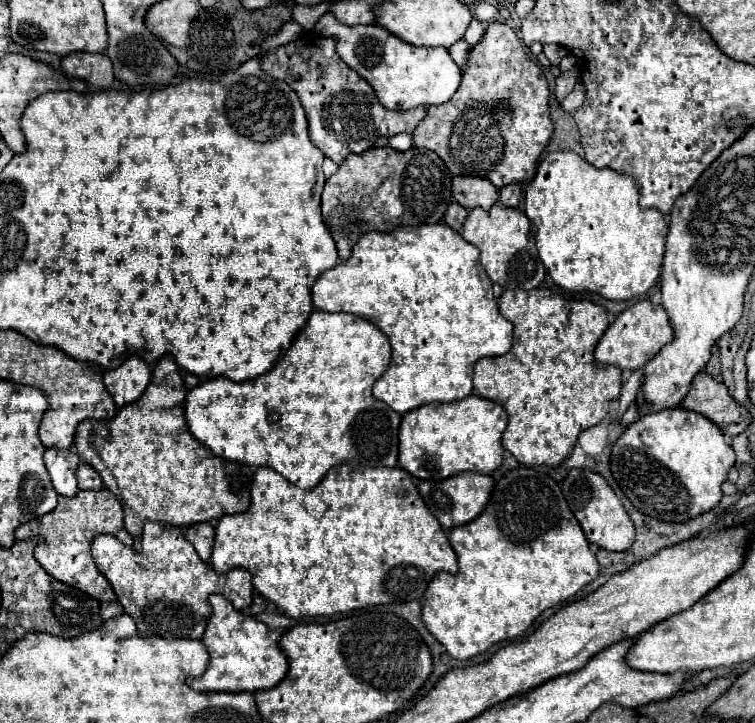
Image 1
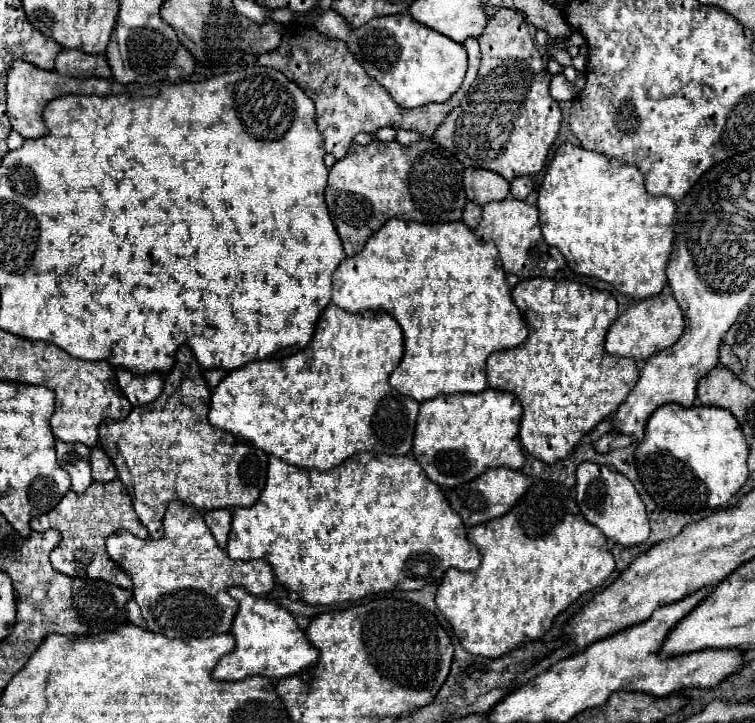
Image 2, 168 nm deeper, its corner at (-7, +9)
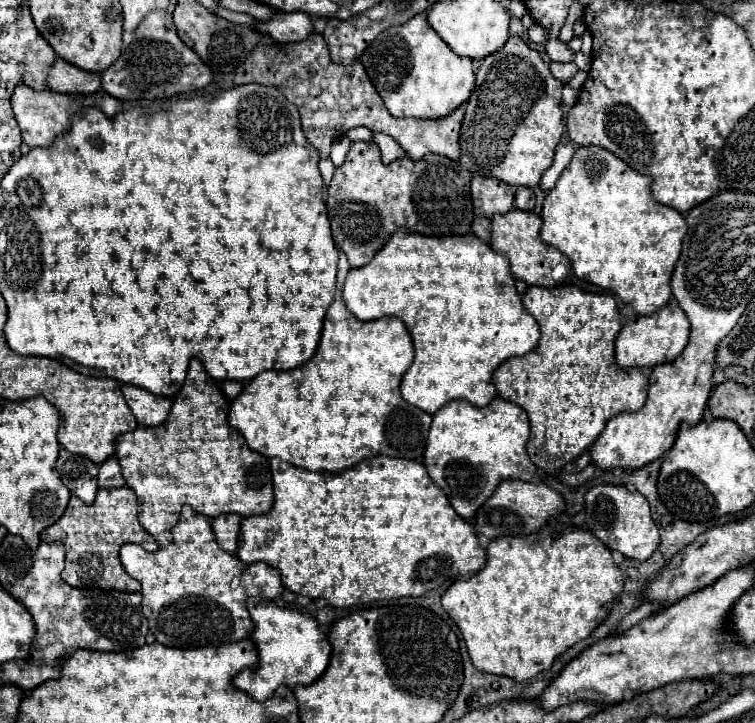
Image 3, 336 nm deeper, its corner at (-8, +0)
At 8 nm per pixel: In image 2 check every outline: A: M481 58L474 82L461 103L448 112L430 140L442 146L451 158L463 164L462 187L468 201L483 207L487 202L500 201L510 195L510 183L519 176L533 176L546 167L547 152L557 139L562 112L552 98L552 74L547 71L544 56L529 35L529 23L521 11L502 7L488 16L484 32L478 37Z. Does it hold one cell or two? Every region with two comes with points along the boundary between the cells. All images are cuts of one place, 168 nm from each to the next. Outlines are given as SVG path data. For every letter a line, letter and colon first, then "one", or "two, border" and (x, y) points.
A: two, border (463, 168), (470, 166), (491, 169), (500, 174), (509, 183)

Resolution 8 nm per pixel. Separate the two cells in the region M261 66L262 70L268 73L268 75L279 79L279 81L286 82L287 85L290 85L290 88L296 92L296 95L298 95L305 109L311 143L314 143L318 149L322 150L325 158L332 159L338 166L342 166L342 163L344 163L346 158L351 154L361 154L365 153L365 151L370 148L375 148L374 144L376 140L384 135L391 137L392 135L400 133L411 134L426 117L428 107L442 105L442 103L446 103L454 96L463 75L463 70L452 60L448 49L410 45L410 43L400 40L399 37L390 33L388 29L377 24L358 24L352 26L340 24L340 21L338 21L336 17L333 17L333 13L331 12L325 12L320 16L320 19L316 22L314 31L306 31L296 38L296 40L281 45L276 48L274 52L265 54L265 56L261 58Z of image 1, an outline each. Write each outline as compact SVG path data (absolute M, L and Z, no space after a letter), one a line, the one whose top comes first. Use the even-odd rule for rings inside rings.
M325 12L315 25L323 38L335 40L335 50L359 77L368 81L386 110L408 111L419 106L442 105L458 90L463 70L452 60L448 49L414 46L400 40L380 25L344 25Z
M306 31L296 40L265 54L261 66L268 75L286 82L296 92L305 109L311 143L338 166L351 154L375 148L376 140L384 135L411 134L427 115L425 106L408 111L386 110L370 83L340 59L335 40L323 38L315 31Z

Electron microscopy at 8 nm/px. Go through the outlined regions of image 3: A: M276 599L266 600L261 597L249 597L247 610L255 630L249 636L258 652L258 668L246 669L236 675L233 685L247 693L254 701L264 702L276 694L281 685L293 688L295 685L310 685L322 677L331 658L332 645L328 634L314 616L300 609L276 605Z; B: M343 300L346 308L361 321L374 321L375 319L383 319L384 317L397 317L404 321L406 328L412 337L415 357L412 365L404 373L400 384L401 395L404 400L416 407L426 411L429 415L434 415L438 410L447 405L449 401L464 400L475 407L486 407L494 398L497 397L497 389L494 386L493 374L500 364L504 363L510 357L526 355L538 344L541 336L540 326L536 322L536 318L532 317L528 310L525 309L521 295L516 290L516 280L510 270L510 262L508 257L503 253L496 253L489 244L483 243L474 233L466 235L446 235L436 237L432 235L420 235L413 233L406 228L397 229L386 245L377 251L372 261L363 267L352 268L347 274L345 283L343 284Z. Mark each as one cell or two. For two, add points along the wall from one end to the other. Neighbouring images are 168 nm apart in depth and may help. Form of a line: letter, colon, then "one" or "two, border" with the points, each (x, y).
A: one
B: one

